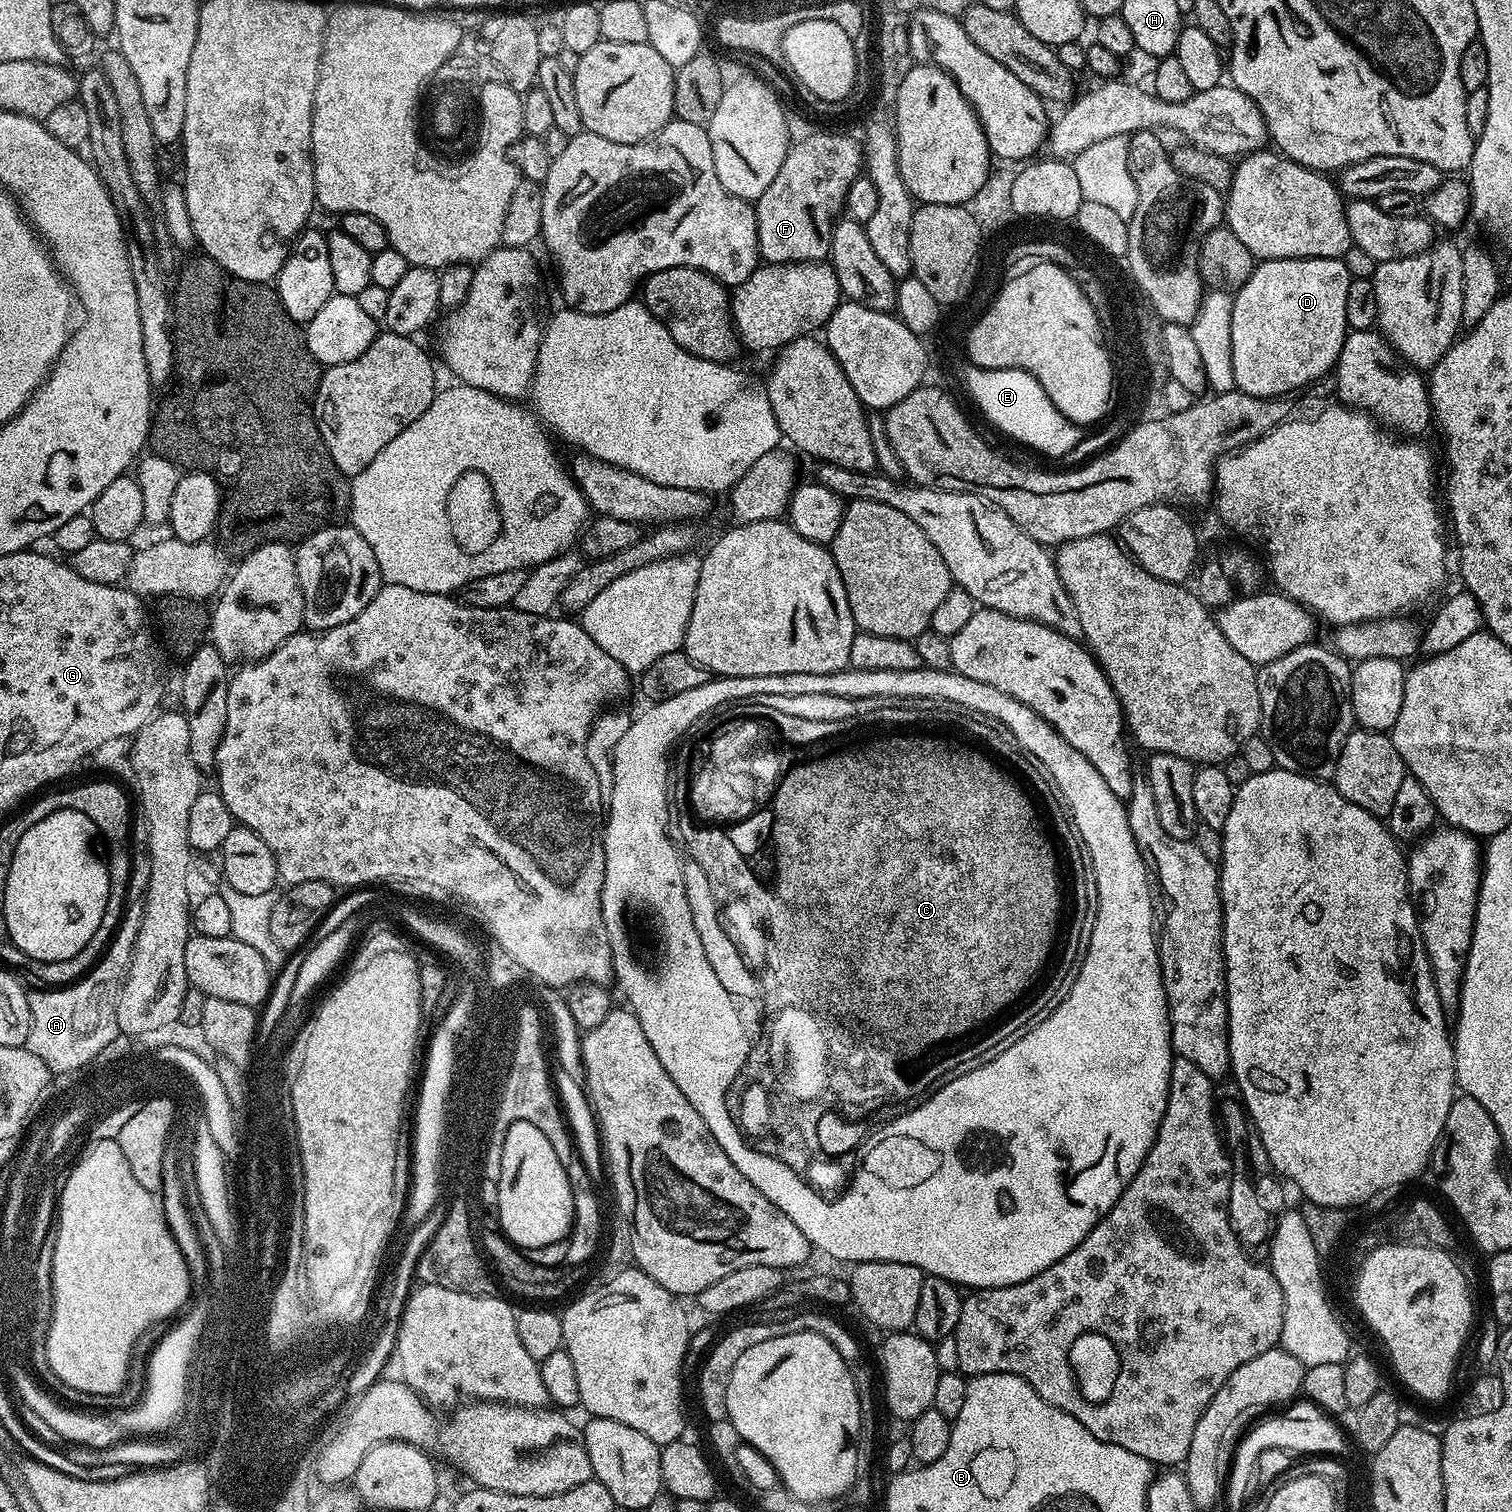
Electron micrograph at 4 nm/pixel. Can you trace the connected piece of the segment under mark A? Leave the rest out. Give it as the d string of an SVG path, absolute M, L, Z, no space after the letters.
M125 915L108 941L102 955L85 971L85 976L69 988L56 988L53 992L29 991L30 1034L27 1047L30 1054L49 1062L55 1060L77 1060L81 1065L90 1062L102 1050L115 1045L116 1036L121 1035L116 1013L116 1000L120 986L132 961L134 942L140 929L139 915Z

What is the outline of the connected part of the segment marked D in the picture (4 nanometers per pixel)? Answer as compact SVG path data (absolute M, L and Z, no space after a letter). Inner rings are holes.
M1310 258L1309 260L1261 260L1257 263L1256 269L1250 274L1250 278L1246 278L1246 282L1242 287L1236 289L1232 298L1232 317L1230 318L1230 346L1232 347L1232 357L1234 358L1234 382L1236 388L1241 392L1250 394L1251 396L1270 396L1273 398L1284 398L1289 394L1296 394L1299 388L1307 389L1309 386L1316 383L1317 380L1323 380L1335 369L1338 358L1340 357L1340 351L1344 345L1344 338L1348 335L1350 329L1346 322L1346 290L1350 290L1350 282L1353 280L1353 276L1348 272L1348 268L1344 265L1343 259L1335 260L1334 258Z

